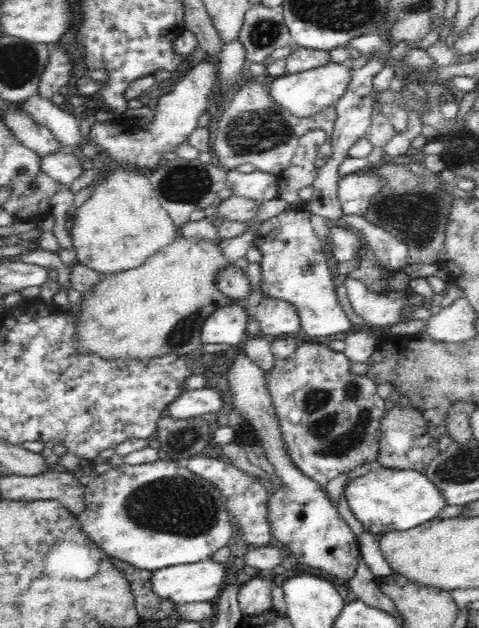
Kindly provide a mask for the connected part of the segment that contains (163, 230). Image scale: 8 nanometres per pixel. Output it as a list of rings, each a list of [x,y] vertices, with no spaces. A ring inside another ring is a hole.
[[[107,170],[91,196],[75,208],[74,218],[70,237],[76,258],[101,275],[137,268],[179,236],[179,226],[160,205],[148,173],[142,171]]]

